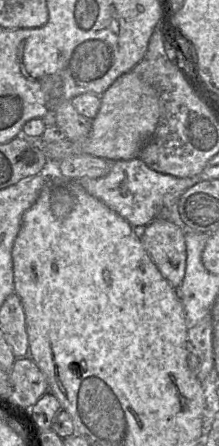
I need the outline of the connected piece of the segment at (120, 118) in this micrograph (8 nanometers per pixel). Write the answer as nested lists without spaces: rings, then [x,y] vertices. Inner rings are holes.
[[[129,71],[119,76],[100,98],[100,108],[92,119],[91,131],[86,138],[81,140],[66,138],[57,142],[45,142],[40,137],[33,139],[34,144],[46,155],[51,165],[78,154],[90,154],[111,162],[139,157],[142,147],[152,136],[159,120],[160,107],[156,90],[134,72]]]

